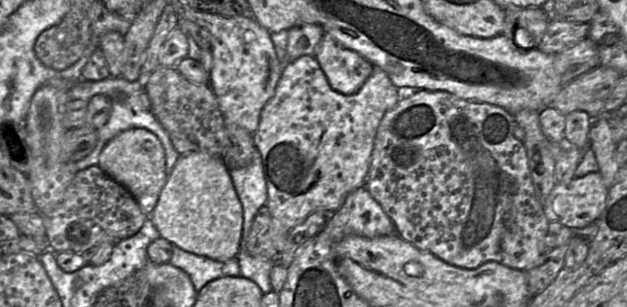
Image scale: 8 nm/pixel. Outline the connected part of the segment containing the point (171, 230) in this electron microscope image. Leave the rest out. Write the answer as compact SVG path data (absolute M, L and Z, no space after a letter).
M204 151L180 155L150 215L160 237L172 245L219 262L237 256L243 208L223 158Z

